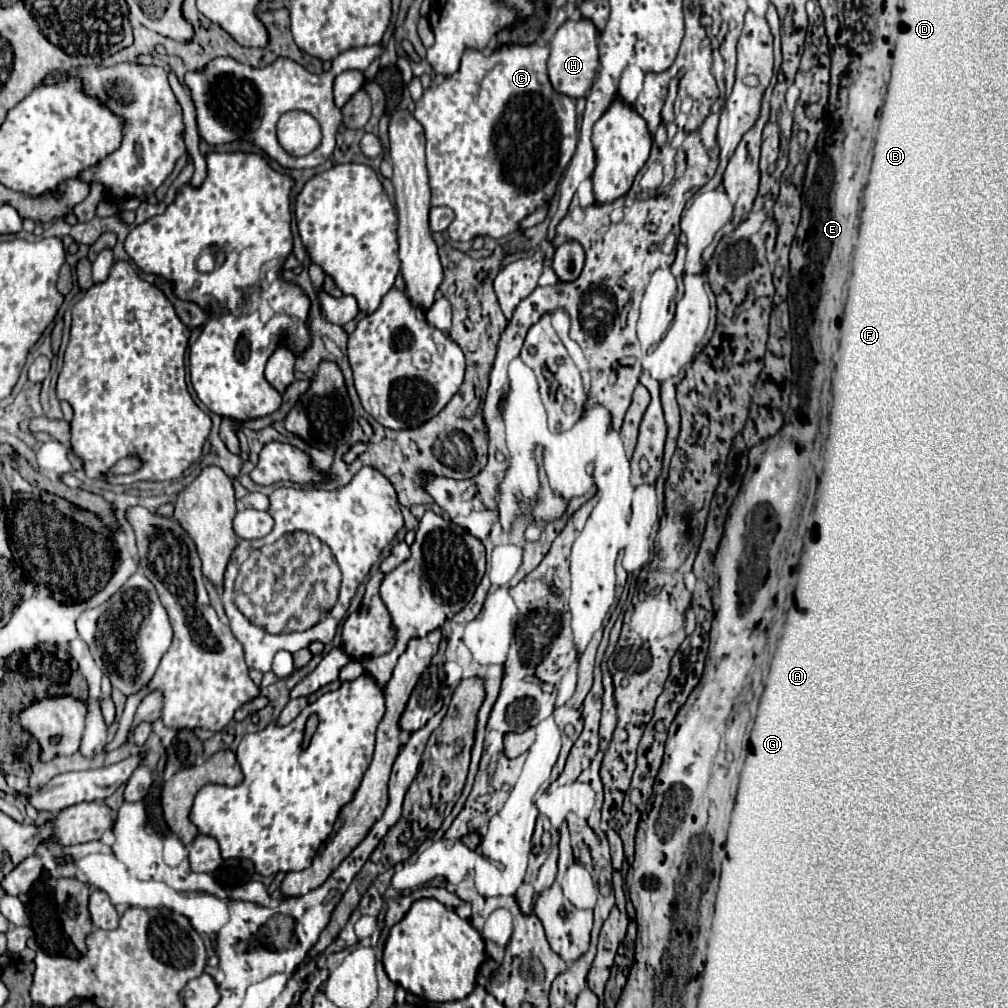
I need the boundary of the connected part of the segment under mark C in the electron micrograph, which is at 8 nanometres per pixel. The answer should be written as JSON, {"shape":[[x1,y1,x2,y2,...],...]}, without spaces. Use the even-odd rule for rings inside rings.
{"shape":[[530,44,530,46,504,46,498,52,492,52,488,56,484,56,482,52,476,50,466,50,462,56,462,64,460,70,454,72,452,76,446,76,442,84,432,86,424,92,422,100,416,102,416,120,424,126,424,134,426,134,426,158,428,158,428,172,430,172,430,188,432,188,432,206,448,206,454,210,454,222,452,226,448,226,448,234,452,240,472,240,476,236,492,236,492,238,502,238,508,236,516,230,520,230,520,222,532,214,538,206,544,206,552,200,554,192,556,192,556,184,562,176,562,172,566,170,568,162,574,156,576,150,576,142,578,142,578,130,576,130,576,108,574,108,574,100,556,92,550,84,548,78,548,46,538,46,538,44]]}

